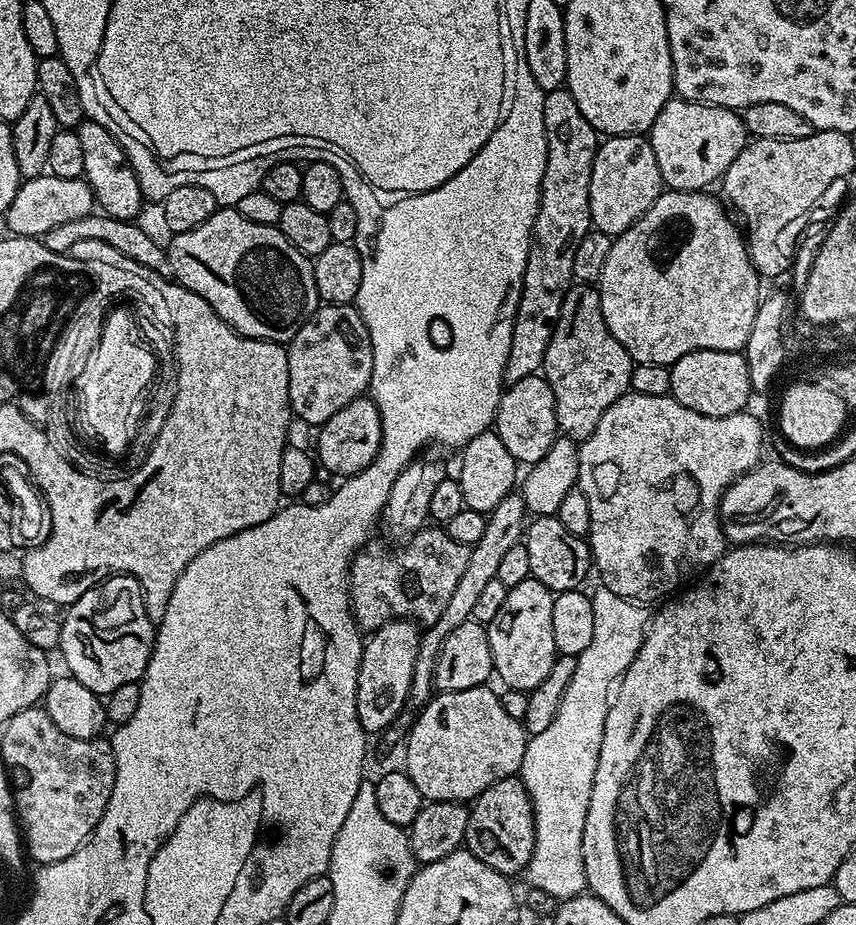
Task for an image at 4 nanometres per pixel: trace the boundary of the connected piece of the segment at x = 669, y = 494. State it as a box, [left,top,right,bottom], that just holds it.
[578,390,764,602]

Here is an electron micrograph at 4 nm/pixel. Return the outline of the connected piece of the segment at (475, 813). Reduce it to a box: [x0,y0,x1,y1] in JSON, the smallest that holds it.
[464,776,536,877]

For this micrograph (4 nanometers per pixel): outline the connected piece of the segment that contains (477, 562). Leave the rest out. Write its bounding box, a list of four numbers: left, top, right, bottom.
[411,536,521,706]

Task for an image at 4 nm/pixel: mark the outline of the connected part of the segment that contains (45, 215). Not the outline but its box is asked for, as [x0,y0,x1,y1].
[2,174,96,238]

